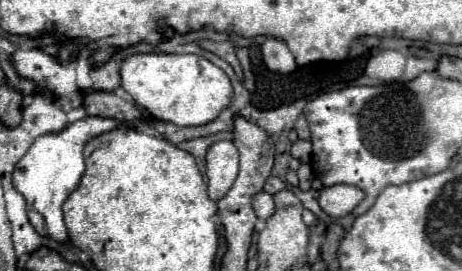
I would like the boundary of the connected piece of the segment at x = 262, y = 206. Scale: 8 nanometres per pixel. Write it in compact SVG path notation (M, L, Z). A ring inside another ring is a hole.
M260 191L260 193L256 193L252 197L252 207L254 207L258 219L266 219L266 217L270 217L274 213L274 199L272 199L270 193Z

